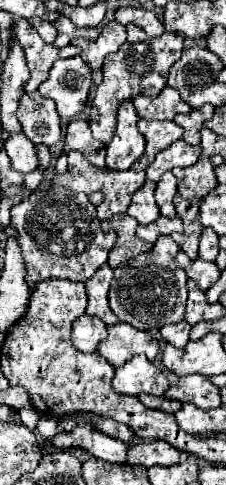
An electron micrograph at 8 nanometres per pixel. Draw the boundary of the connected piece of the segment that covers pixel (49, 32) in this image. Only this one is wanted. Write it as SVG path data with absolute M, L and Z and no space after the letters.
M31 18L31 24L37 28L37 32L41 34L41 38L43 38L46 44L53 44L55 42L57 30L53 28L53 24L49 24L45 20L39 20L39 18Z

